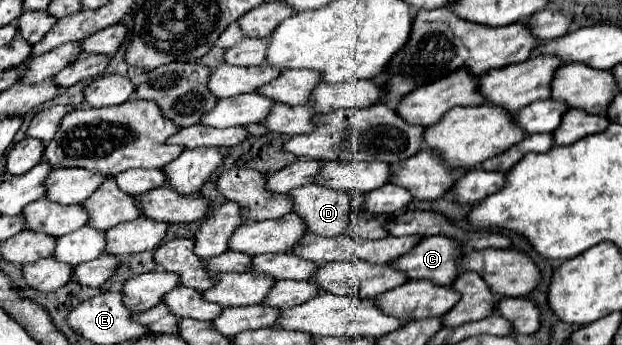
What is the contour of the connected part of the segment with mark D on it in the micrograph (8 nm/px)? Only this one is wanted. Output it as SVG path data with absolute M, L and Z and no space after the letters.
M306 184L290 190L292 212L304 220L306 232L318 236L338 236L350 224L352 192L338 192L318 184Z

